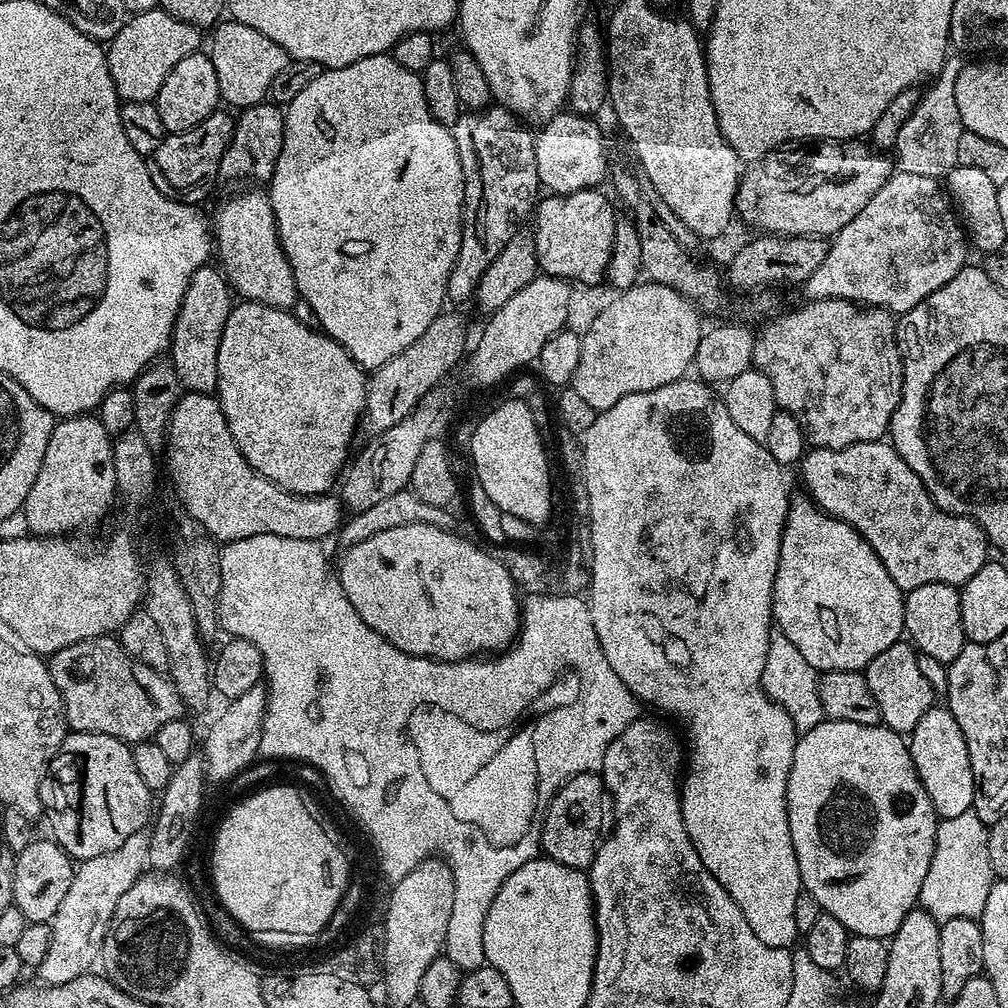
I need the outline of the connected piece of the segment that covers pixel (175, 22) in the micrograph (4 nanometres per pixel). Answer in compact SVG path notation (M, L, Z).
M159 6L146 13L129 15L122 30L106 44L108 69L117 96L124 102L155 101L162 82L166 82L166 74L170 74L182 58L201 51L200 36L201 29L174 18Z

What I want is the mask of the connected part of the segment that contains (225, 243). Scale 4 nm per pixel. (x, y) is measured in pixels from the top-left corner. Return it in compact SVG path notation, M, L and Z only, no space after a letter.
M267 191L240 192L217 210L216 220L214 216L214 252L217 257L220 255L219 267L237 297L249 295L248 280L260 280L260 292L252 292L251 300L271 308L291 310L294 306L298 299L294 270L280 244L276 215Z

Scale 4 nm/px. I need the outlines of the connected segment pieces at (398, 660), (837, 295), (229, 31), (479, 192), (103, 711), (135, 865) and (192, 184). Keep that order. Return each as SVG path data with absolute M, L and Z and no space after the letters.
M258 534L250 538L242 538L241 540L230 540L223 545L220 554L220 565L222 566L222 590L220 591L220 628L228 631L229 637L237 640L249 640L254 642L254 646L258 646L260 655L264 658L263 675L266 677L266 687L268 690L268 705L266 706L266 714L262 722L262 734L260 735L259 755L263 756L289 756L292 760L305 760L308 764L313 764L318 771L324 775L324 780L328 783L328 788L360 819L362 827L368 831L368 836L372 839L372 844L376 847L378 855L378 863L388 870L388 874L392 874L395 881L410 874L410 870L414 870L414 866L418 866L418 862L439 858L445 860L450 866L450 870L454 874L454 910L450 913L450 926L446 926L446 942L444 943L444 952L452 959L456 965L462 969L479 968L485 963L484 951L482 950L482 926L486 922L486 914L490 910L490 902L494 902L494 894L498 894L498 890L502 886L502 882L514 870L518 870L518 866L522 866L526 861L541 855L540 847L540 831L544 825L544 814L548 810L548 803L556 797L556 791L564 785L571 776L576 776L579 772L595 772L599 773L604 767L604 755L606 754L606 746L610 746L610 742L614 738L618 738L618 734L622 734L622 730L626 730L626 726L630 726L641 715L641 705L636 699L636 695L632 693L628 687L618 678L618 674L614 674L614 670L610 670L610 662L606 662L606 654L602 654L602 646L598 642L598 634L594 634L594 622L590 618L590 610L588 609L589 601L583 595L578 596L527 596L522 600L522 611L520 613L520 628L518 635L512 641L507 650L501 651L499 654L493 655L491 658L473 658L471 660L431 660L425 656L411 656L402 650L398 650L390 642L386 642L386 638L382 638L382 634L378 634L374 630L370 630L370 626L366 626L366 622L362 622L362 618L358 614L358 610L354 610L354 606L350 606L350 598L346 598L346 594L342 590L342 586L328 573L328 560L324 557L325 545L318 540L303 540L302 538L282 538L278 534Z
M898 170L887 180L886 185L882 186L882 189L874 194L874 198L870 198L870 202L866 202L866 206L863 210L858 210L858 214L855 218L852 219L851 222L846 222L846 226L842 226L842 230L831 237L828 245L828 253L826 254L825 260L822 261L822 266L818 266L818 270L814 270L814 274L810 274L810 278L804 281L802 285L802 291L804 291L803 299L805 301L851 300L853 304L884 308L893 314L903 314L909 312L914 306L919 304L919 302L924 301L934 290L938 290L944 286L946 282L954 278L954 275L967 265L966 250L968 251L966 234L964 233L964 229L956 212L945 196L941 183L932 176L906 174Z
M228 18L211 29L214 74L218 74L220 99L229 109L243 110L263 104L269 99L268 91L274 78L289 62L289 55L278 42L270 42L266 34L258 34L254 26Z
M489 106L480 111L465 111L456 119L455 124L451 125L451 129L464 171L464 229L458 258L450 270L447 299L451 303L453 300L454 303L460 304L463 300L471 301L475 297L478 282L482 274L486 274L490 262L494 262L494 258L502 254L506 242L510 242L510 238L517 236L523 229L520 227L523 226L524 219L527 216L529 219L533 215L542 192L542 185L536 165L536 137L530 134L520 117L515 116L510 110Z
M115 635L95 636L74 642L74 646L66 646L52 653L47 657L46 663L50 678L60 692L64 718L71 731L110 734L131 746L153 739L166 722L174 722L185 715L184 703L171 679L163 671L146 666L129 656Z
M147 831L135 832L118 846L118 850L110 850L110 854L98 854L98 858L81 860L75 865L70 882L70 890L66 890L66 898L62 898L58 906L58 914L54 914L50 930L50 950L36 969L37 979L41 983L62 985L72 982L74 978L87 975L100 958L102 942L106 938L106 930L110 926L110 918L114 914L114 906L118 906L122 894L138 882L140 876L145 875L148 868L148 855L150 854L150 835Z
M217 110L202 118L202 122L190 130L167 133L162 146L158 146L158 150L154 150L148 160L154 186L158 186L166 198L183 204L199 205L200 200L207 198L208 191L218 184L222 154L226 154L226 146L230 146L235 125L231 111Z

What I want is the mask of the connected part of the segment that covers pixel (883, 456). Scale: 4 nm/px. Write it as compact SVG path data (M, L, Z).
M883 439L862 442L845 448L812 448L805 451L798 465L803 491L826 514L854 526L866 542L878 554L886 574L900 587L901 592L913 592L918 586L927 584L955 584L962 586L983 564L989 563L988 537L968 516L955 516L938 507L930 498L922 478L906 466L891 443Z

